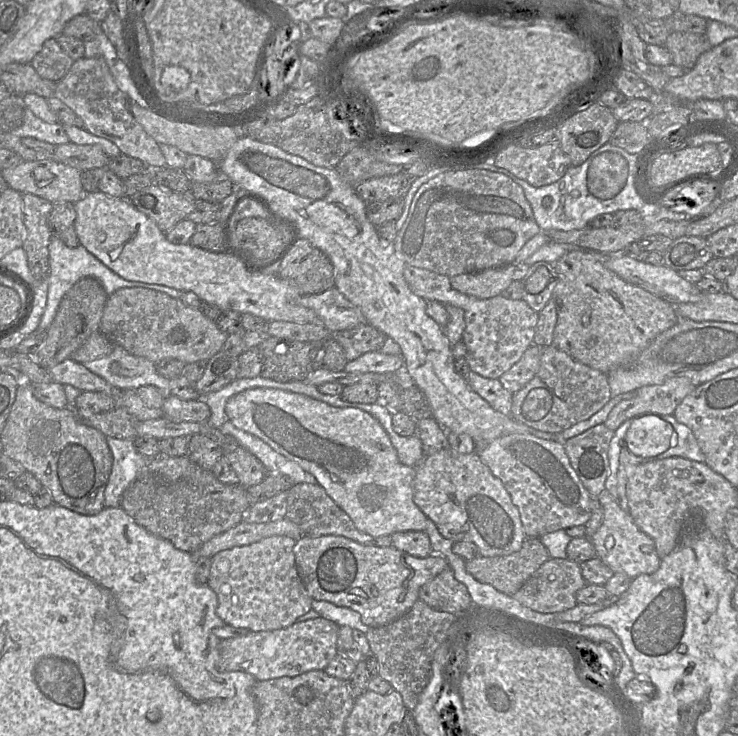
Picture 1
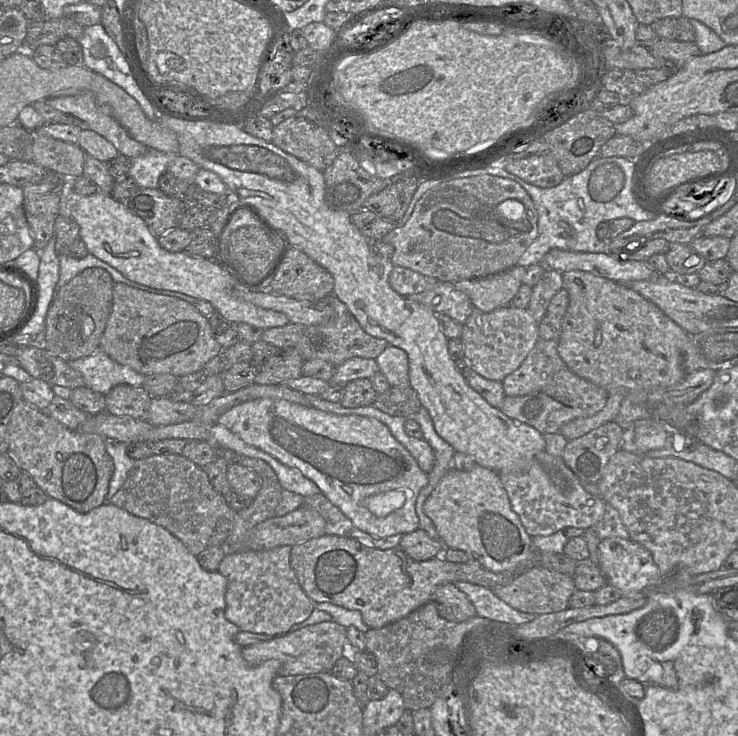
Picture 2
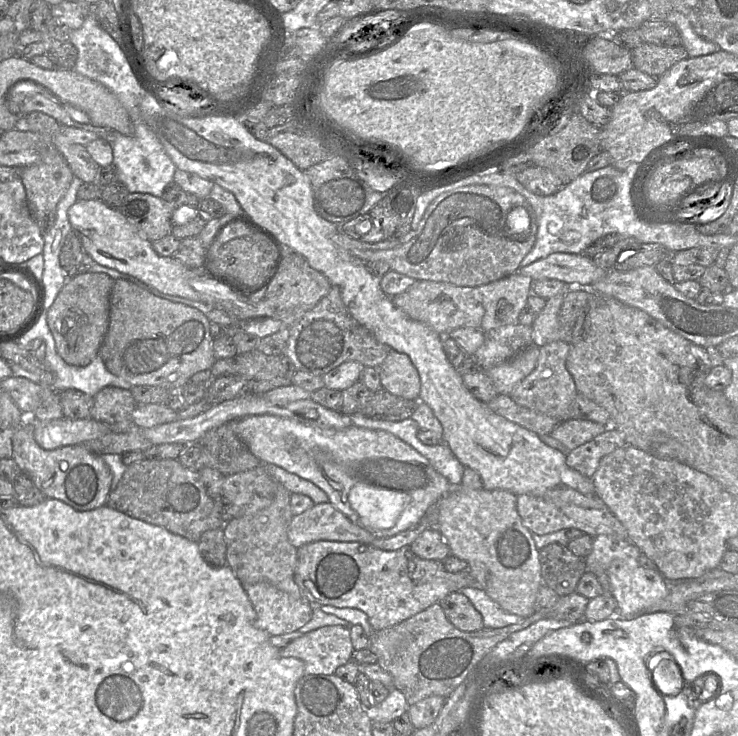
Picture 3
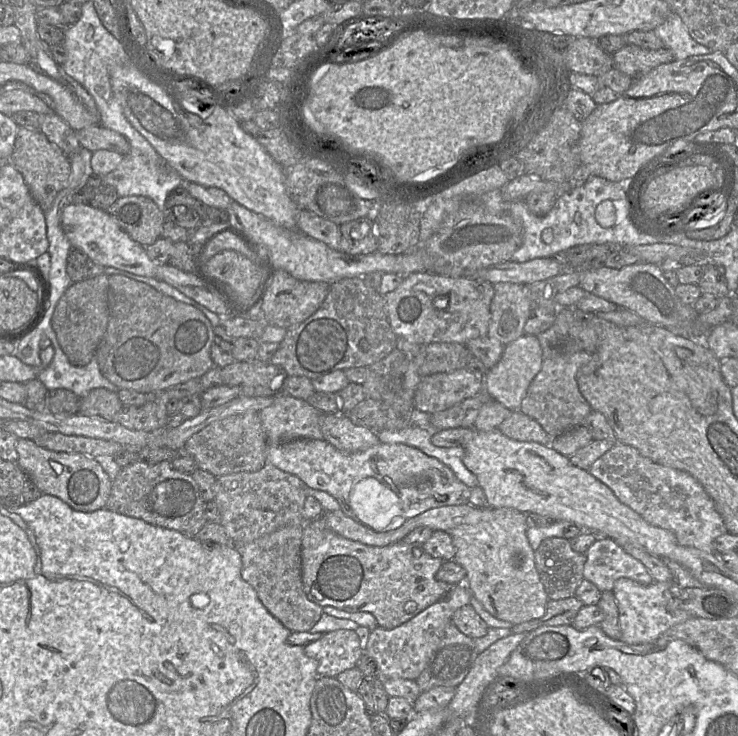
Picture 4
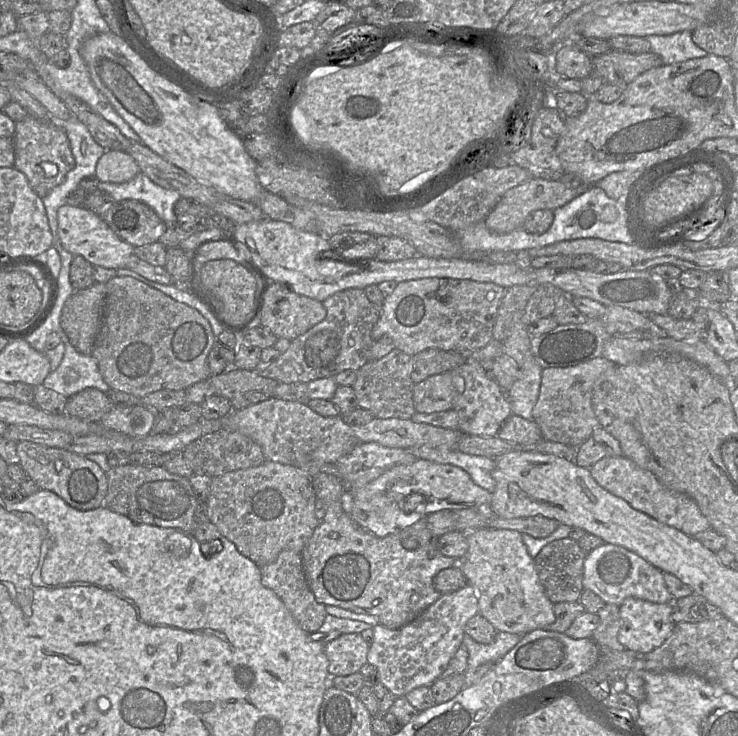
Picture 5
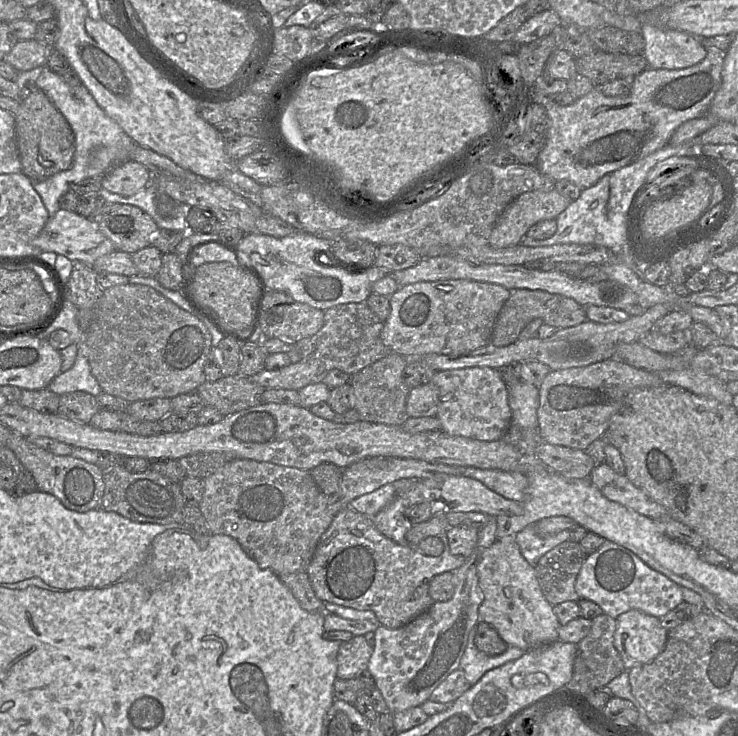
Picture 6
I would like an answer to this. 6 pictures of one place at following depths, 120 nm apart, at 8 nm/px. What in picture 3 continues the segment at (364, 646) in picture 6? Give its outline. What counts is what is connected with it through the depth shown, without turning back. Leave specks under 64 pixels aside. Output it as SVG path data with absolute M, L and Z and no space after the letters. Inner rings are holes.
M340 625L324 626L307 632L280 649L282 657L294 657L303 661L305 675L334 674L339 666L346 664L352 659L353 652L350 630L348 627Z

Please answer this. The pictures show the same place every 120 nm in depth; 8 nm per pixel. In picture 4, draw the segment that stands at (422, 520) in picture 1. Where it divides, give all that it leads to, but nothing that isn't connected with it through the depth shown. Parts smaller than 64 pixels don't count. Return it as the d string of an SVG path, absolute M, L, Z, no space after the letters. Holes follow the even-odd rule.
M299 439L281 445L269 444L266 462L297 476L309 488L327 492L338 501L341 511L347 517L376 532L389 532L400 528L407 520L433 508L469 504L471 493L471 488L462 483L449 467L405 444L379 443L362 452L346 453L324 439Z

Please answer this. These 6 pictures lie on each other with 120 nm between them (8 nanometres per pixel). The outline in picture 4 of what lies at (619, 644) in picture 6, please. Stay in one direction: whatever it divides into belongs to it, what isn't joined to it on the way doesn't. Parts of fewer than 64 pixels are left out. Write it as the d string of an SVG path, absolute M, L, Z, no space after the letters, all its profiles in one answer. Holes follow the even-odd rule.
M620 578L615 582L612 592L618 606L621 641L626 644L656 642L673 626L696 618L680 607L677 590L670 583L654 581L650 585L642 585L628 578Z

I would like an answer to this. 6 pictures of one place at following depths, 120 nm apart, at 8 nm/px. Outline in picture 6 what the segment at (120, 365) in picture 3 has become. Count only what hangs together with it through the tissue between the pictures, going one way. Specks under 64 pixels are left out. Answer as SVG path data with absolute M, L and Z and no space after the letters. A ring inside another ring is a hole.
M119 284L103 289L95 306L84 343L92 375L102 392L119 397L128 403L151 399L172 399L180 394L194 392L206 382L204 367L212 350L212 337L201 318L186 311L155 289L135 284Z

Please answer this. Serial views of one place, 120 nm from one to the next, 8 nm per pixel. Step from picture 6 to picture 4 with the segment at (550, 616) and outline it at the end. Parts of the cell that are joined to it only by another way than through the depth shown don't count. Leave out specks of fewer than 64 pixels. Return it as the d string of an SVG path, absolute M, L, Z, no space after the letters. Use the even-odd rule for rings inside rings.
M513 508L482 509L482 518L475 524L463 524L450 532L456 554L453 560L466 571L465 585L483 607L495 618L517 625L541 618L546 612L550 600L541 583L535 567L535 551L531 548L526 531L530 526L530 517Z

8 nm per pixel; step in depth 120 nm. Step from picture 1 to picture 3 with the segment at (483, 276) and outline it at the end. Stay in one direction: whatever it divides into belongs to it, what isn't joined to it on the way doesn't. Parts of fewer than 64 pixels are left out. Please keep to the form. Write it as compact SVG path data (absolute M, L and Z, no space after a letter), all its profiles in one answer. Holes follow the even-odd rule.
M518 272L488 284L472 287L478 290L485 314L483 332L519 323L520 313L532 292L533 280Z

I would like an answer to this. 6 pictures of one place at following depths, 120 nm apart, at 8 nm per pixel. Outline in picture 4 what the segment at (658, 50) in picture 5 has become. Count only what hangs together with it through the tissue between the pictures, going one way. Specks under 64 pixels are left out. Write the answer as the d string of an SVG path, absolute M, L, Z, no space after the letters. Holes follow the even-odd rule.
M671 12L666 20L653 31L661 39L664 47L673 53L675 60L712 52L710 48L699 44L690 36L685 23L675 12Z

